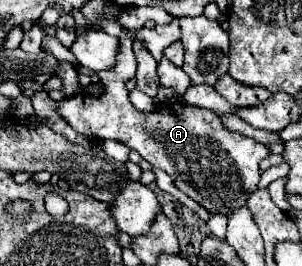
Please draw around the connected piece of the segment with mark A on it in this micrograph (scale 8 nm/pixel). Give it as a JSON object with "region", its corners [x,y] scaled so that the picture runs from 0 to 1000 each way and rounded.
{"region":[[[414,132],[394,154],[414,188],[397,188],[387,244],[368,259],[368,274],[334,274],[348,342],[328,365],[262,350],[195,380],[189,402],[202,440],[281,515],[334,530],[381,523],[414,538],[507,628],[560,650],[579,703],[639,756],[666,763],[692,801],[765,808],[778,786],[805,778],[825,726],[851,711],[864,665],[858,613],[897,583],[897,560],[831,515],[752,485],[732,440],[719,440],[705,417],[666,410],[652,395],[613,395],[586,372],[526,387],[520,410],[493,425],[447,410],[427,380],[414,312],[447,289],[454,229],[434,188],[437,154]]]}

